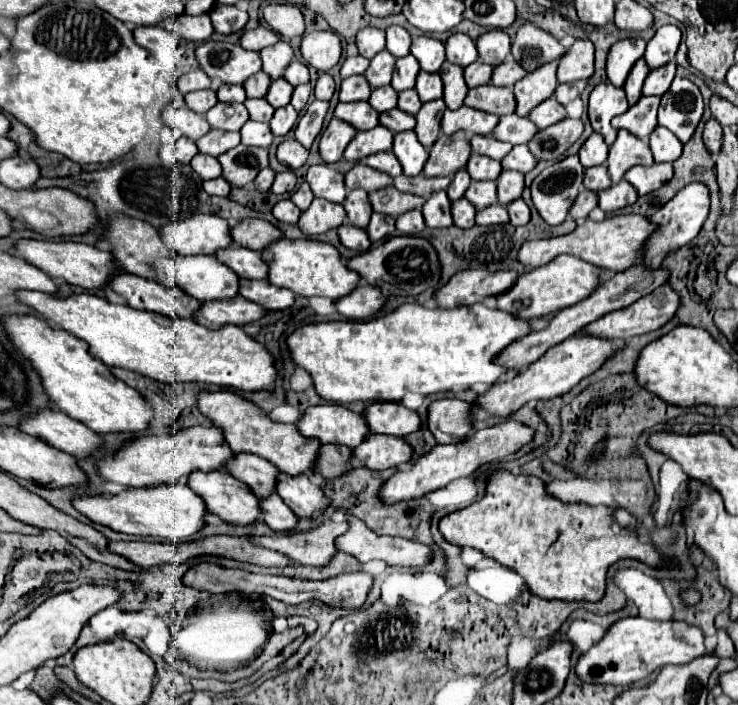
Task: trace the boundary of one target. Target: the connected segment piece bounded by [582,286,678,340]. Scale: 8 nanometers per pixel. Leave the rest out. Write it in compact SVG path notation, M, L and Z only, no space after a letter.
M660 286L654 292L650 292L648 296L636 300L634 304L630 304L628 308L610 312L608 316L602 316L600 320L590 322L586 326L586 330L582 330L582 332L590 334L594 338L600 338L600 340L628 340L632 336L646 334L650 330L656 330L656 328L664 326L674 316L676 308L678 308L678 294L670 286Z

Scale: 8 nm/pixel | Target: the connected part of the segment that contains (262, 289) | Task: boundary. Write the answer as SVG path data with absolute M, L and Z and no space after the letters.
M240 280L240 296L260 304L266 310L282 310L294 302L294 292L278 288L268 280Z

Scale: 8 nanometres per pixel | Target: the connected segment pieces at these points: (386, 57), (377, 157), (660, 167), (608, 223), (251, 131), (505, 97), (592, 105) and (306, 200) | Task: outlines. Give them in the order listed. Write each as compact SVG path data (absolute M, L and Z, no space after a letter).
M388 50L378 52L378 54L370 60L368 70L364 72L368 84L370 84L372 88L378 88L378 86L386 86L386 84L390 84L392 70L394 70L394 62L396 62L396 58L394 58Z
M392 150L366 156L366 158L362 158L360 162L366 164L366 166L370 166L370 168L376 168L376 170L380 170L380 172L386 172L386 174L392 176L392 178L396 178L396 176L402 174L402 166L400 166L400 162L398 162L398 158L394 156Z
M652 164L652 166L634 166L624 178L638 190L638 194L648 194L672 178L672 164Z
M616 214L602 222L594 222L588 218L588 220L580 222L576 226L576 230L570 234L544 238L544 240L526 240L518 250L518 262L522 262L528 268L538 268L538 266L550 262L558 254L570 254L570 256L576 256L598 268L622 272L638 262L642 244L646 242L646 238L652 232L654 232L654 224L648 218L638 216L638 214Z
M248 120L242 130L242 144L244 146L262 146L262 148L268 148L272 144L272 132L270 132L270 126L266 122L252 122Z
M486 84L486 86L478 86L478 88L470 88L464 104L482 112L490 112L496 116L502 114L512 114L516 108L516 100L514 100L514 92L510 86L494 86L494 84Z
M602 82L592 90L588 100L588 118L594 132L602 134L606 144L612 144L616 140L616 130L610 126L610 120L616 114L626 112L626 108L628 108L628 102L622 88L610 82Z
M302 182L302 184L300 184L300 188L298 188L296 192L292 192L292 194L290 194L290 200L292 200L300 210L306 210L306 208L310 206L310 202L314 200L314 194L312 194L310 186L308 186L306 182Z

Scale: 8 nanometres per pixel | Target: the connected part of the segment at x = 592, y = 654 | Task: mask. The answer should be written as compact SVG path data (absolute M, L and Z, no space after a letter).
M646 618L616 620L602 640L578 658L576 676L586 684L614 684L628 688L630 684L650 676L666 664L686 664L704 654L704 636L696 626L684 622L660 622Z

